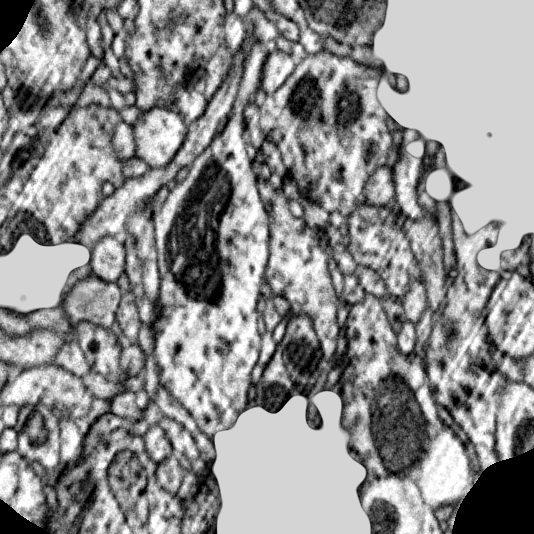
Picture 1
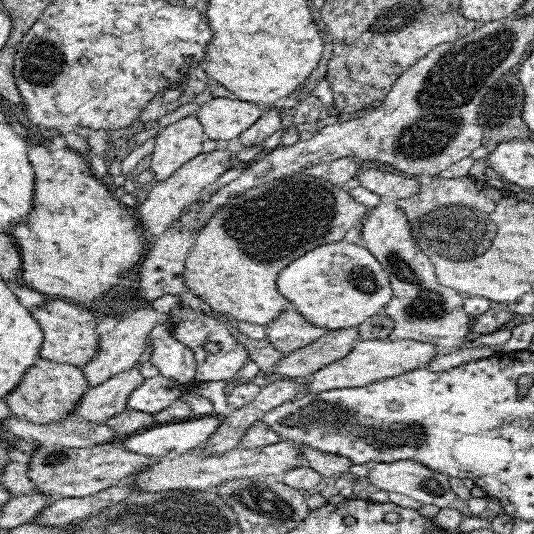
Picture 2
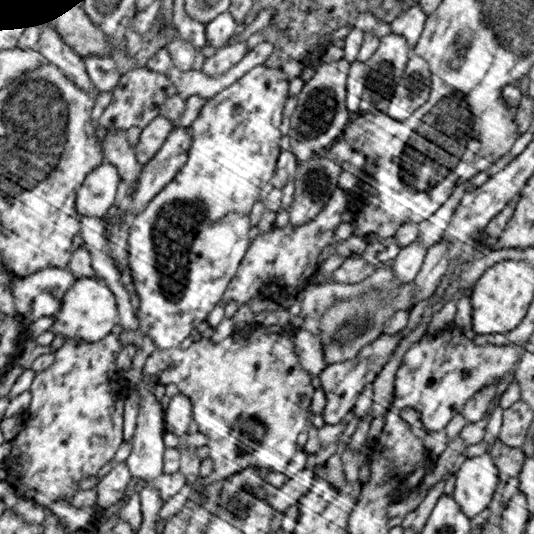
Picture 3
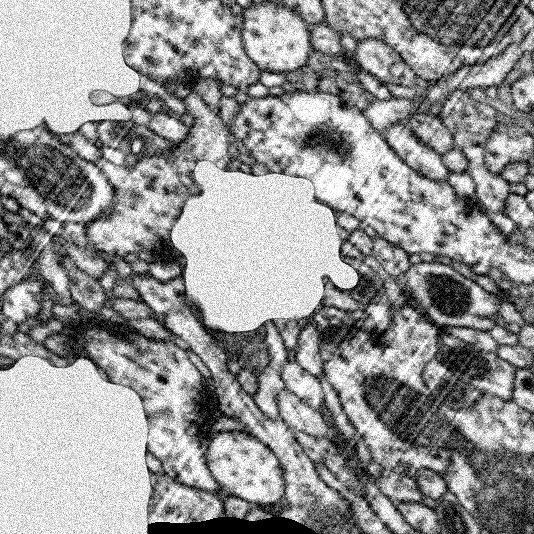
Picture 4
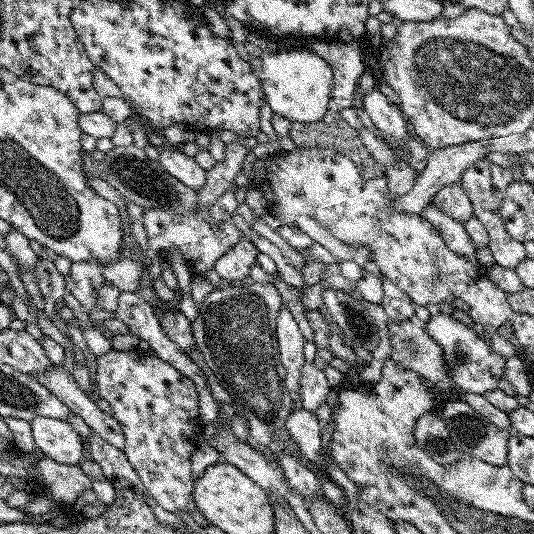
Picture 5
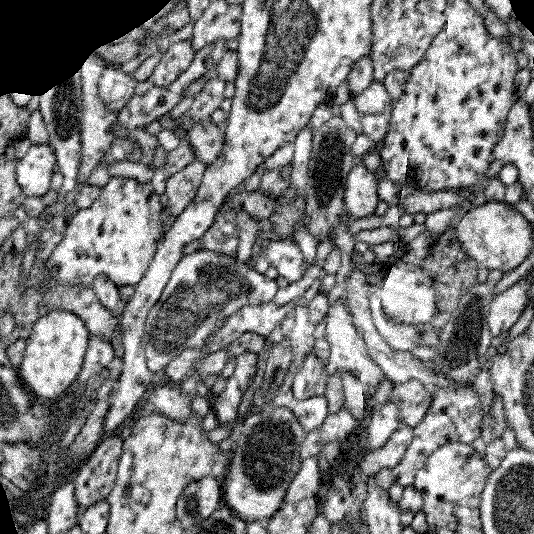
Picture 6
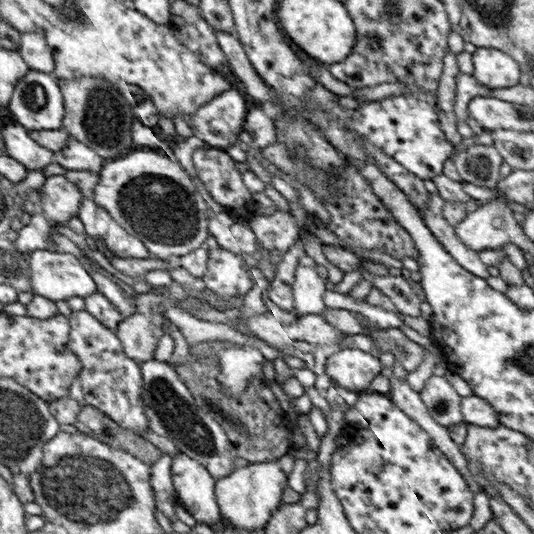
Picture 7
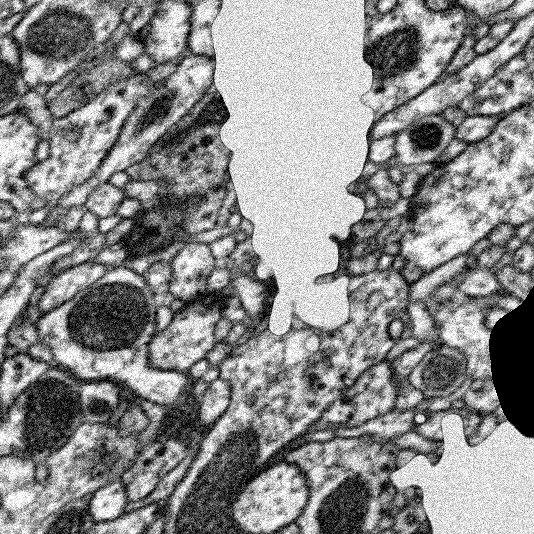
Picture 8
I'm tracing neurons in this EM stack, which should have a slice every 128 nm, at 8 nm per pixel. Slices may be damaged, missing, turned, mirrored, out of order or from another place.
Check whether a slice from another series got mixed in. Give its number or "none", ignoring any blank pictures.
2

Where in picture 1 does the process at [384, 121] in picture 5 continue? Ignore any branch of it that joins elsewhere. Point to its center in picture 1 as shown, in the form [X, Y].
[107, 261]

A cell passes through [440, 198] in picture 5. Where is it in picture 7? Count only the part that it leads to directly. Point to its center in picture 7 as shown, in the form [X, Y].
[138, 333]

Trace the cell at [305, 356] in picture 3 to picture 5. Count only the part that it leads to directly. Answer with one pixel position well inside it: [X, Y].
[235, 264]

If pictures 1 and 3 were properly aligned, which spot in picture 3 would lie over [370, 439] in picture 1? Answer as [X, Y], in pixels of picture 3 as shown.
[416, 127]

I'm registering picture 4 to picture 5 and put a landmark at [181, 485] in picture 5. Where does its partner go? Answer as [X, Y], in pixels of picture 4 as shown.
[193, 456]

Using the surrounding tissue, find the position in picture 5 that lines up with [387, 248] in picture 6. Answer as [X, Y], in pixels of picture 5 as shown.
[252, 166]

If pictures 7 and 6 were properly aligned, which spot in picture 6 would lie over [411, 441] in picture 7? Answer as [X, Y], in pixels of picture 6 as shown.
[412, 118]

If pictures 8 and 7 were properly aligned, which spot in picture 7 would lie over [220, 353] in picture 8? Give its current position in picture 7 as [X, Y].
[254, 166]

